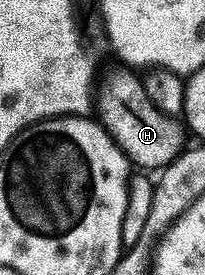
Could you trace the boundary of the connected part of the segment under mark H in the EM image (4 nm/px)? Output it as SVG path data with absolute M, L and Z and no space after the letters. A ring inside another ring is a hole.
M134 70L111 71L97 87L98 122L110 133L111 139L122 149L124 155L136 168L155 167L162 169L175 160L185 150L189 139L184 124L174 115L167 115L145 93L142 78ZM184 131L184 132L183 132ZM184 142L184 143L183 143Z

